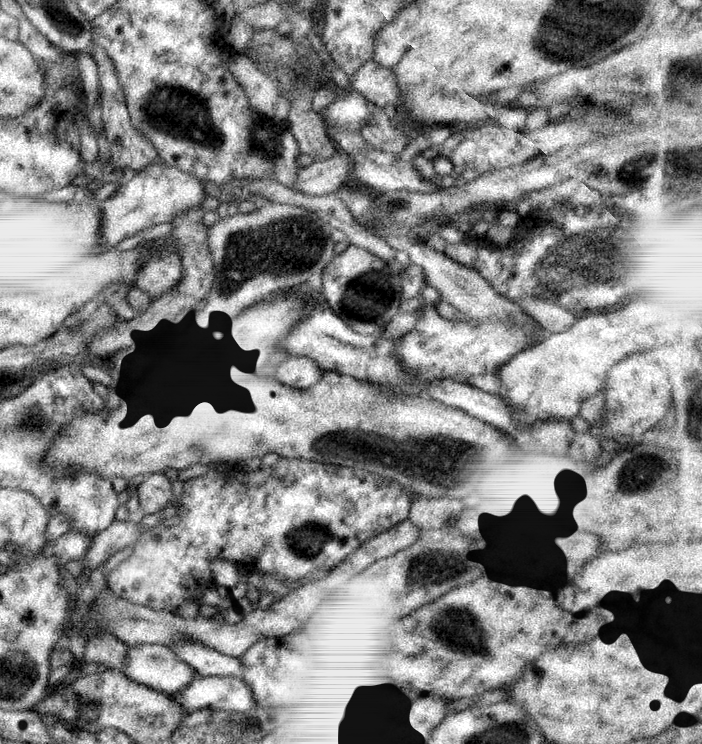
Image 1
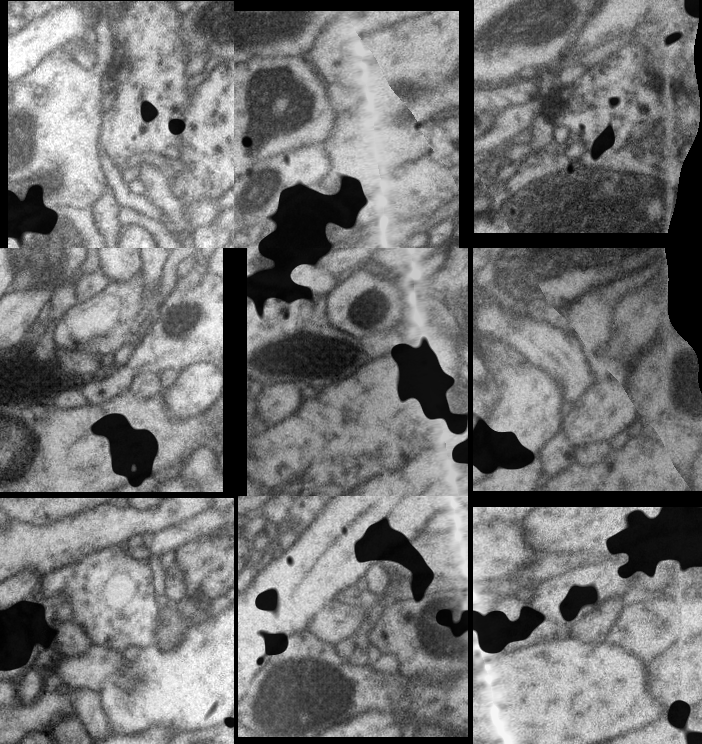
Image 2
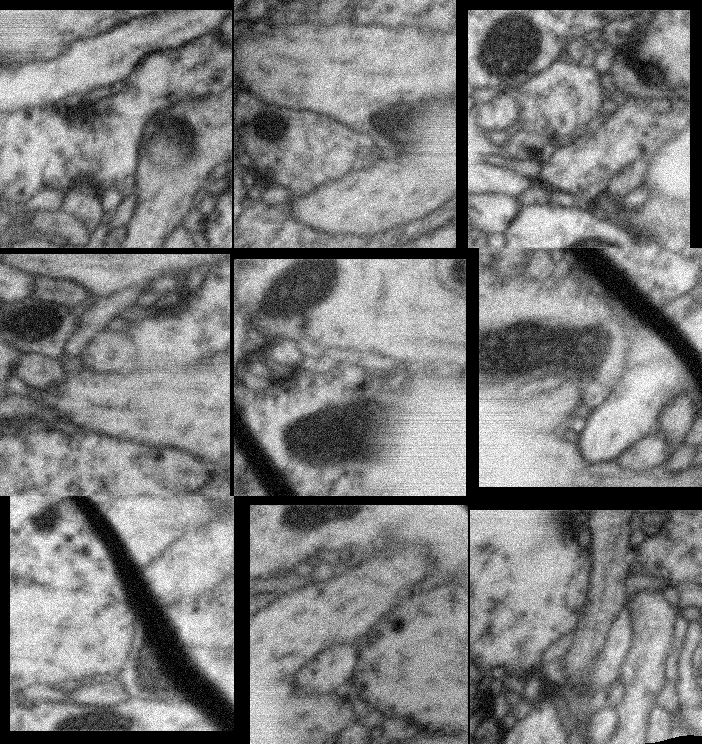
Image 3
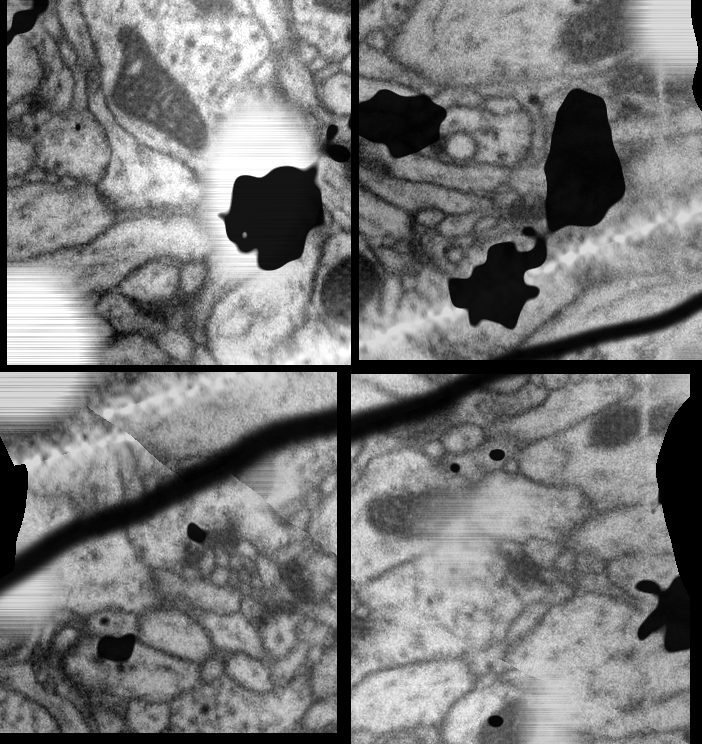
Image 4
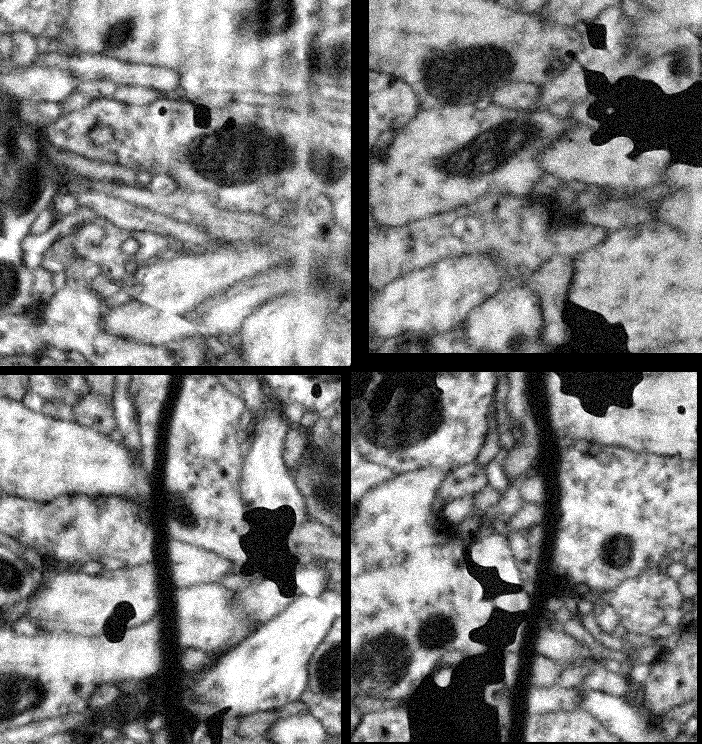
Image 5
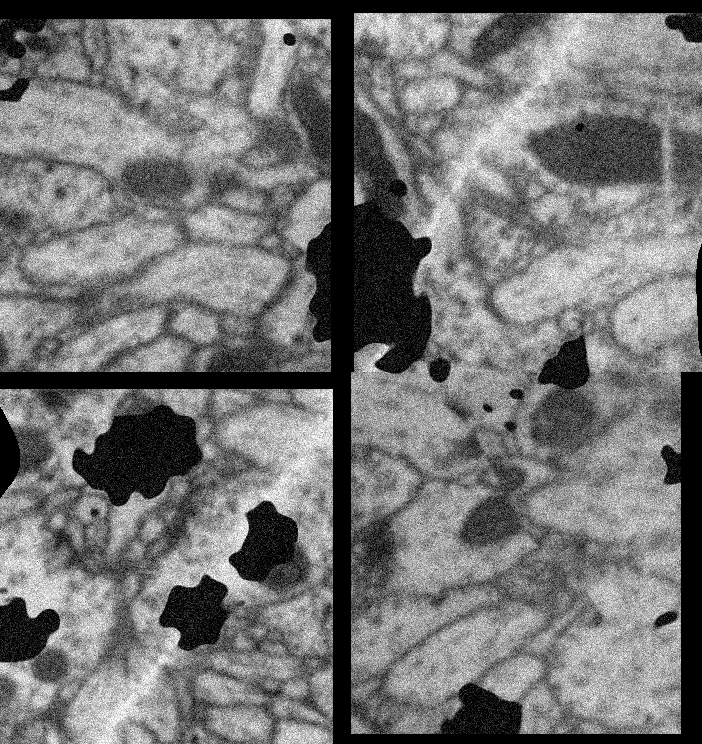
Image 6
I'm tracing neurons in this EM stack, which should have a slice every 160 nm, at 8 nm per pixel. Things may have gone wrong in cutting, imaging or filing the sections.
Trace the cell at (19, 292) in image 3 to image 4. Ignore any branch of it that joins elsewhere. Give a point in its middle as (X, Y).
(159, 281)

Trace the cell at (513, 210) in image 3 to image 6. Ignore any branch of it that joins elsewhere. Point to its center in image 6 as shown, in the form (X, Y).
(252, 724)

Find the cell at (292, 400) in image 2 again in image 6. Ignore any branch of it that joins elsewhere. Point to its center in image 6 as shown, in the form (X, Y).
(318, 393)

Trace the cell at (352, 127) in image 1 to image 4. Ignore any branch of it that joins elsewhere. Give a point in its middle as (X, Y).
(343, 96)

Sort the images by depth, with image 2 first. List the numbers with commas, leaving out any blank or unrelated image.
2, 1, 4, 5, 6, 3

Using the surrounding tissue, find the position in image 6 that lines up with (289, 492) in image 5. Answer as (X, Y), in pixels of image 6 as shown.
(288, 137)

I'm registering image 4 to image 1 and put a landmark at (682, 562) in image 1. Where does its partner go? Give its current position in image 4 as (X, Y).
(646, 526)

